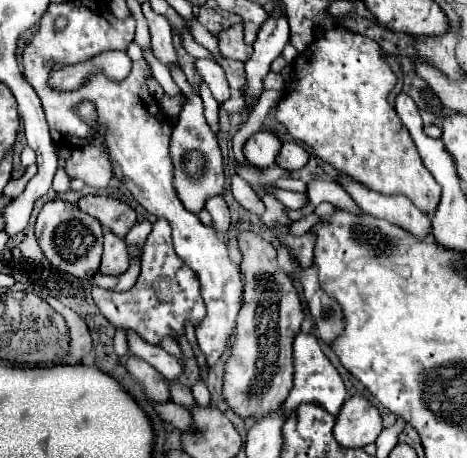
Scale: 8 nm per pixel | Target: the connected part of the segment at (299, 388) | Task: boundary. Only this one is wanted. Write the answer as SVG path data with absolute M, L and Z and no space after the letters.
M300 332L294 340L294 388L290 390L286 402L284 402L284 408L282 408L282 414L284 418L288 418L292 414L292 410L296 410L300 404L304 402L312 402L312 404L318 404L322 408L326 408L330 414L338 414L340 412L340 406L346 398L346 392L344 392L344 382L338 374L338 370L332 366L332 362L324 356L318 340L312 336L312 334L304 334Z

